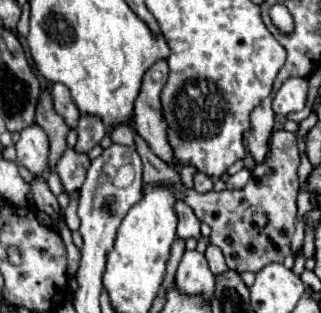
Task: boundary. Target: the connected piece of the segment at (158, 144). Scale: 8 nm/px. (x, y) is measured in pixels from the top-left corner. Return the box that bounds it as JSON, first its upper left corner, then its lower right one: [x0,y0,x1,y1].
[134,60,172,164]

